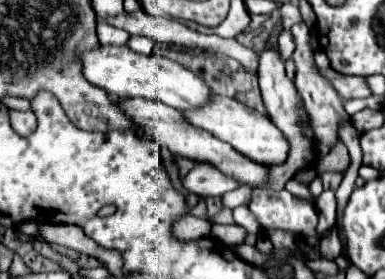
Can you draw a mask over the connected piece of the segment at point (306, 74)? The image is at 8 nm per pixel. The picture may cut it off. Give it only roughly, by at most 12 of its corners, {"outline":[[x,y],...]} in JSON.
{"outline":[[291,28],[295,88],[315,138],[333,146],[345,116],[315,66],[311,30]]}

